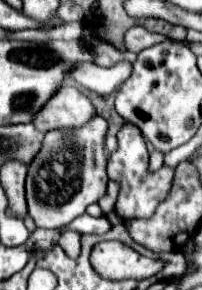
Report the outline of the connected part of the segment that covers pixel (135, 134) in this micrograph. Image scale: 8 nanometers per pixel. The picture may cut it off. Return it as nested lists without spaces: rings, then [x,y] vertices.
[[[126,123],[118,131],[118,149],[108,159],[108,177],[120,185],[118,201],[114,207],[116,215],[122,221],[134,221],[134,219],[150,219],[156,213],[156,207],[170,195],[174,169],[168,165],[162,165],[158,171],[150,171],[144,137],[140,135],[138,127],[132,127],[130,123]]]

